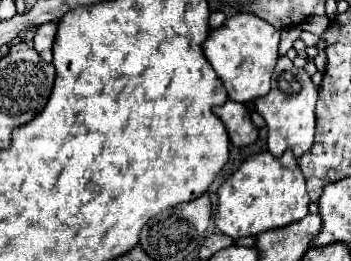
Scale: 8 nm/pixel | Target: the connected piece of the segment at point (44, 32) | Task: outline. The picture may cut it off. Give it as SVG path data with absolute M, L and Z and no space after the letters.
M49 22L49 24L39 26L37 32L35 32L35 38L33 38L35 50L41 54L41 58L43 58L45 62L51 62L51 58L53 58L51 50L53 50L55 34L57 34L57 24L55 24L55 22Z

